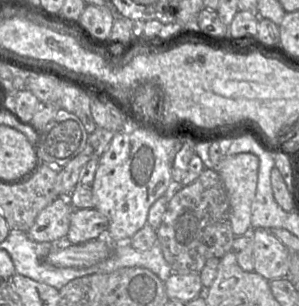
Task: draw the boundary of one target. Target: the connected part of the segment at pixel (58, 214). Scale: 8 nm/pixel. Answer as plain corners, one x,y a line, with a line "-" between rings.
68,197
58,198
38,214
27,235
36,242
65,239
74,210

